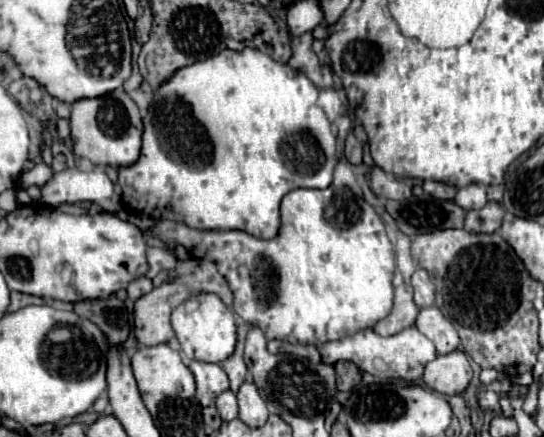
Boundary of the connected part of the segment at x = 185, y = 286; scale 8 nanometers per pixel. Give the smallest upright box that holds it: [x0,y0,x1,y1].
[133,257,233,345]

